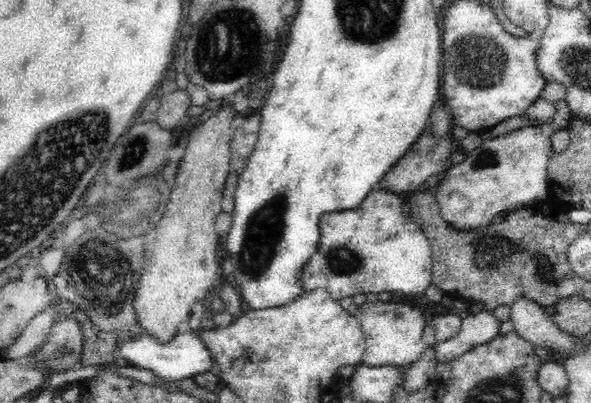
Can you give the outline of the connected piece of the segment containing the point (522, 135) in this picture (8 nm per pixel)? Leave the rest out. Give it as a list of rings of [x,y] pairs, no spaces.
[[[562,99],[556,103],[556,115],[554,119],[546,121],[540,127],[524,127],[518,129],[514,133],[508,133],[504,137],[490,137],[486,139],[478,149],[466,153],[466,159],[460,165],[450,165],[450,169],[440,177],[438,183],[438,191],[436,191],[436,199],[440,203],[440,211],[442,211],[442,219],[448,221],[448,225],[452,229],[456,229],[458,233],[464,231],[472,231],[472,229],[484,229],[488,225],[496,225],[500,219],[504,219],[504,215],[512,209],[526,209],[526,207],[534,207],[540,201],[554,201],[552,199],[552,191],[548,187],[548,159],[554,151],[552,147],[552,133],[568,127],[568,121],[572,119],[572,113],[568,109],[568,103]]]

